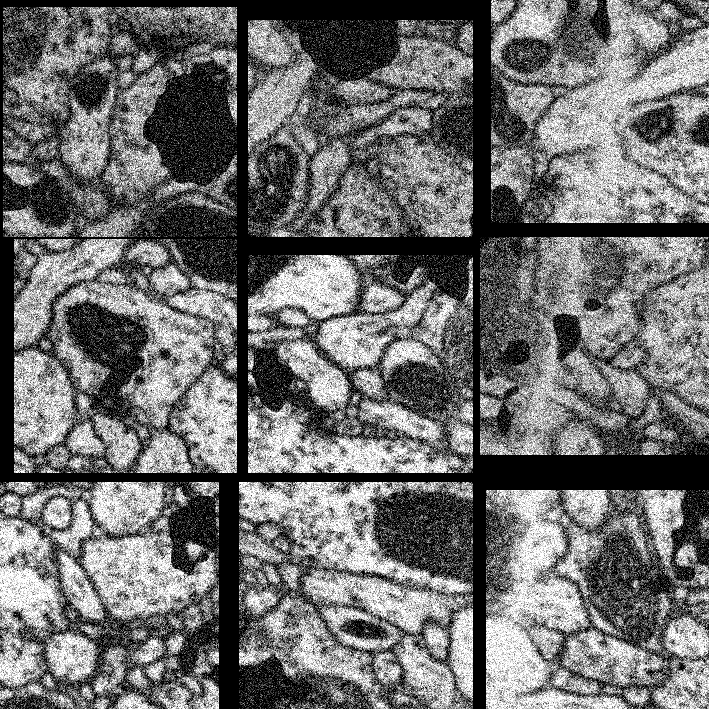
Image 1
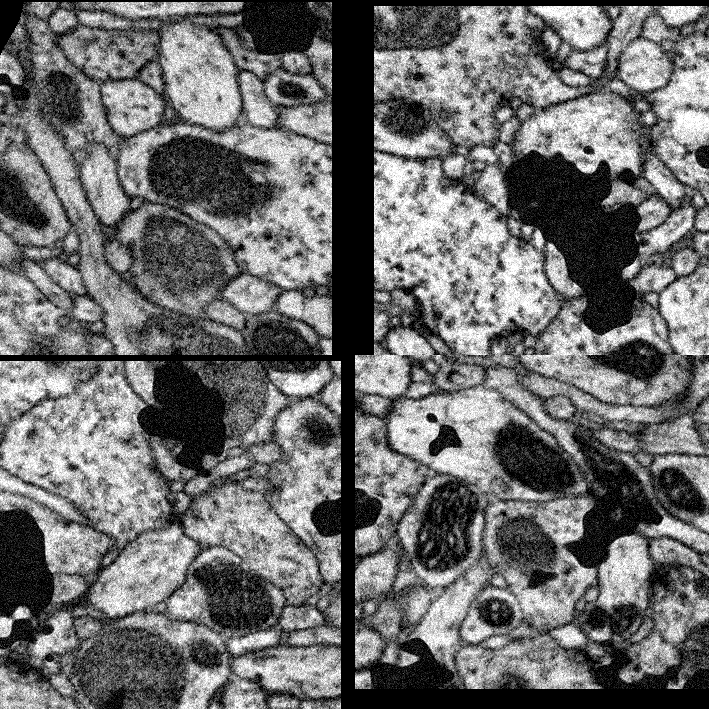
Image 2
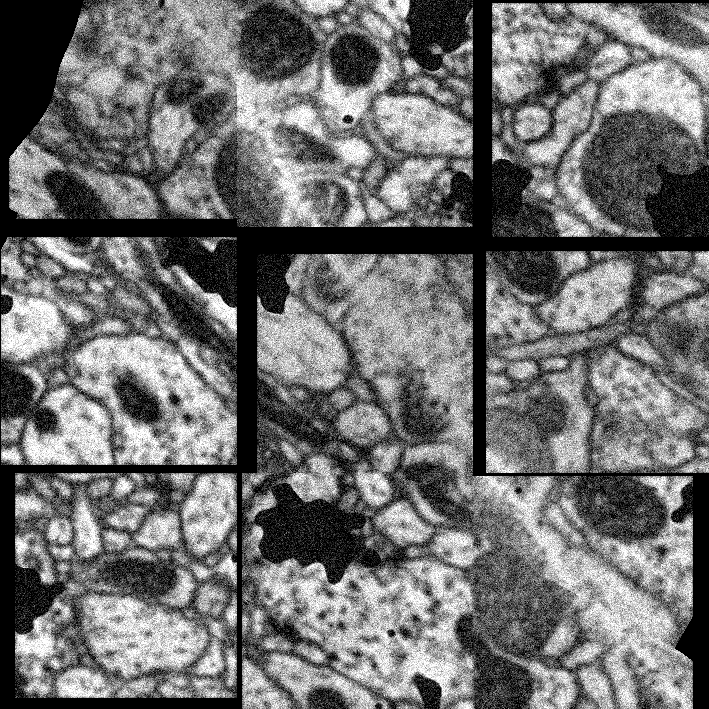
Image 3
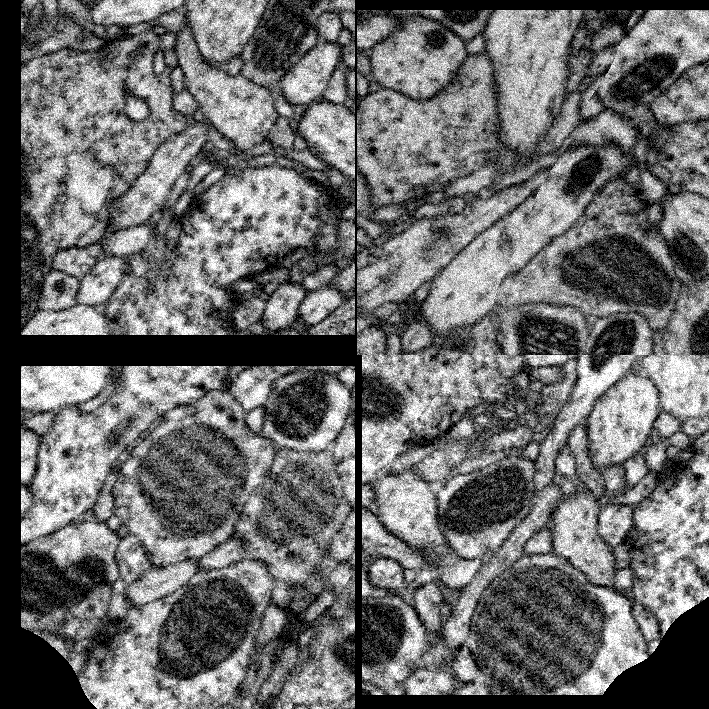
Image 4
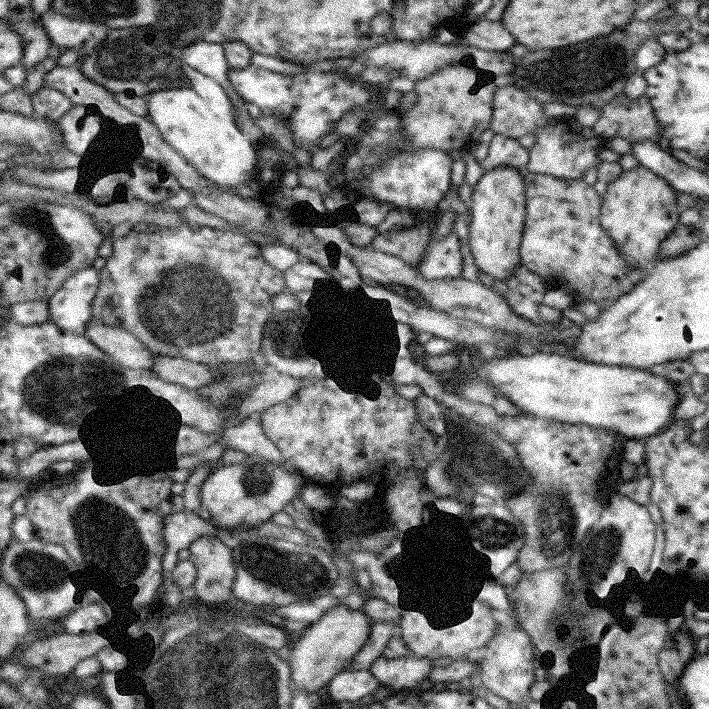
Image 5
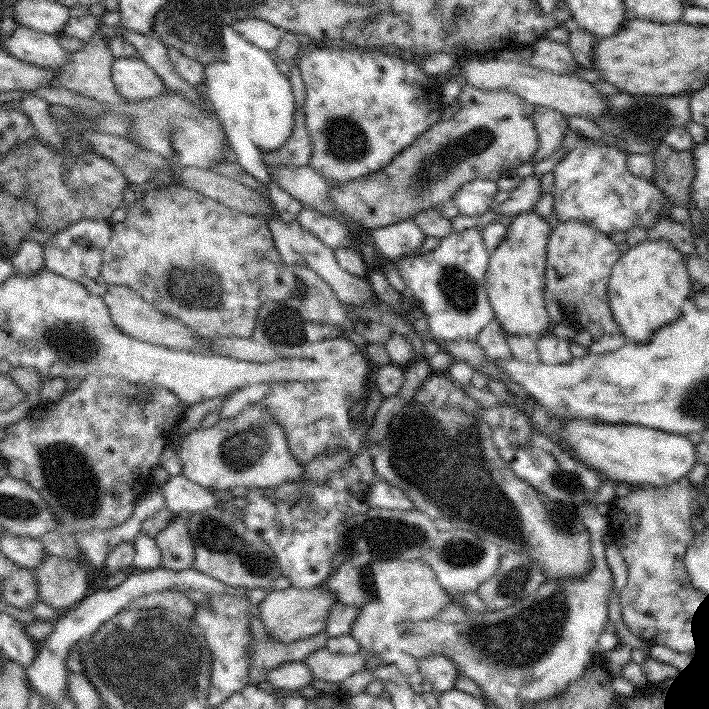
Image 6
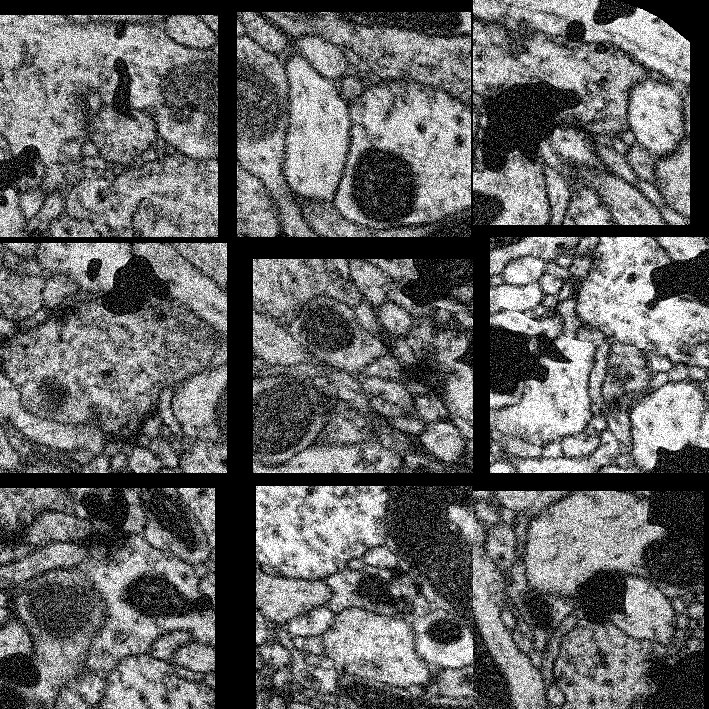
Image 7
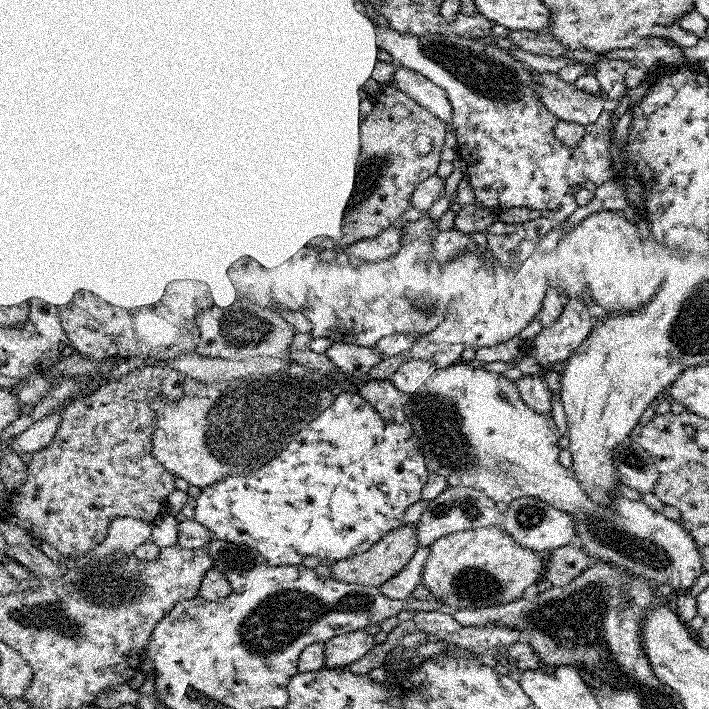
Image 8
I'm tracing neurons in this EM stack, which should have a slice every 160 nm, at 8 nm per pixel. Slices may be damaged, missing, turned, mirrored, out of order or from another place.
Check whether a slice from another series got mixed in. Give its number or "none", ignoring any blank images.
none

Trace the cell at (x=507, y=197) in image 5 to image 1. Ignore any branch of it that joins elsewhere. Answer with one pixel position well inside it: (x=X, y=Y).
(x=123, y=499)

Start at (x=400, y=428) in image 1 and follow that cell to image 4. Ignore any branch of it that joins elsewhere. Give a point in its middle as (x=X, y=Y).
(x=285, y=300)

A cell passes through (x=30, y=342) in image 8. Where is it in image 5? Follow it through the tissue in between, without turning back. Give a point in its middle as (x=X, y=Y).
(x=71, y=308)

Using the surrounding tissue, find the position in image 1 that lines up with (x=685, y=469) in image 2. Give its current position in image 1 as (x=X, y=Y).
(x=29, y=220)

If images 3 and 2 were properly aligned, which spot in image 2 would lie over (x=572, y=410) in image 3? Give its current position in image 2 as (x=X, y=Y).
(x=152, y=442)

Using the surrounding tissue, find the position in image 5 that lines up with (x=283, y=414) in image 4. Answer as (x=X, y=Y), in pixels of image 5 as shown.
(x=293, y=324)

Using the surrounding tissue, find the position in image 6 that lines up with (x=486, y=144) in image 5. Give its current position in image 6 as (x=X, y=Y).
(x=526, y=173)

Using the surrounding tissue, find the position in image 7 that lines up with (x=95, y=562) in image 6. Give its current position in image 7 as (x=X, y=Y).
(x=44, y=497)

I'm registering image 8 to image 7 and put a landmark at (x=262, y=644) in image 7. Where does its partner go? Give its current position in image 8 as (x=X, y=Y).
(x=368, y=626)

